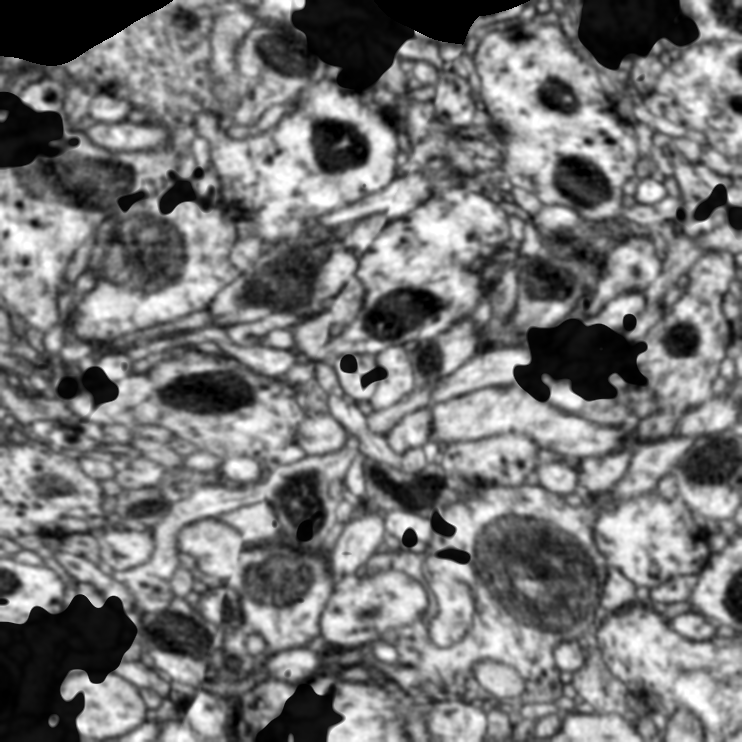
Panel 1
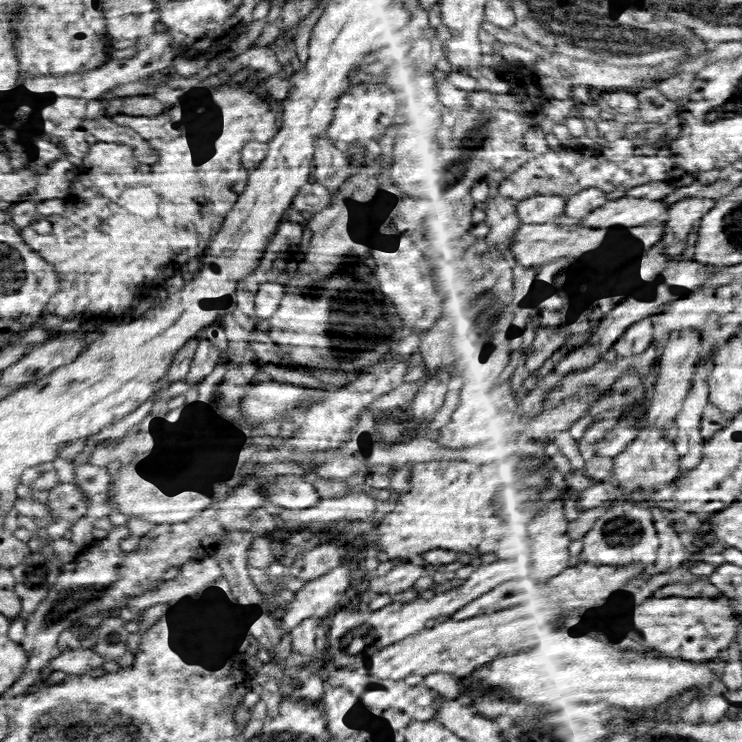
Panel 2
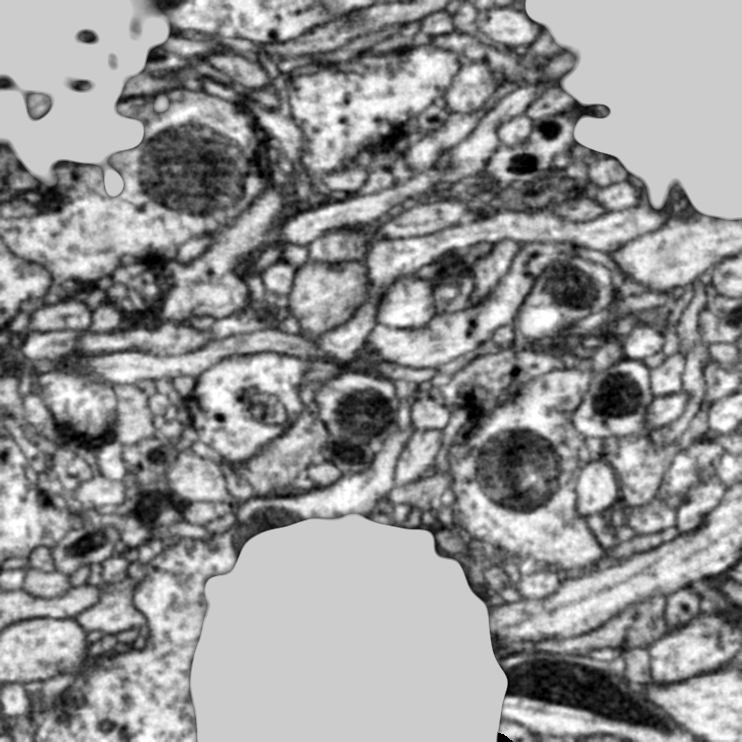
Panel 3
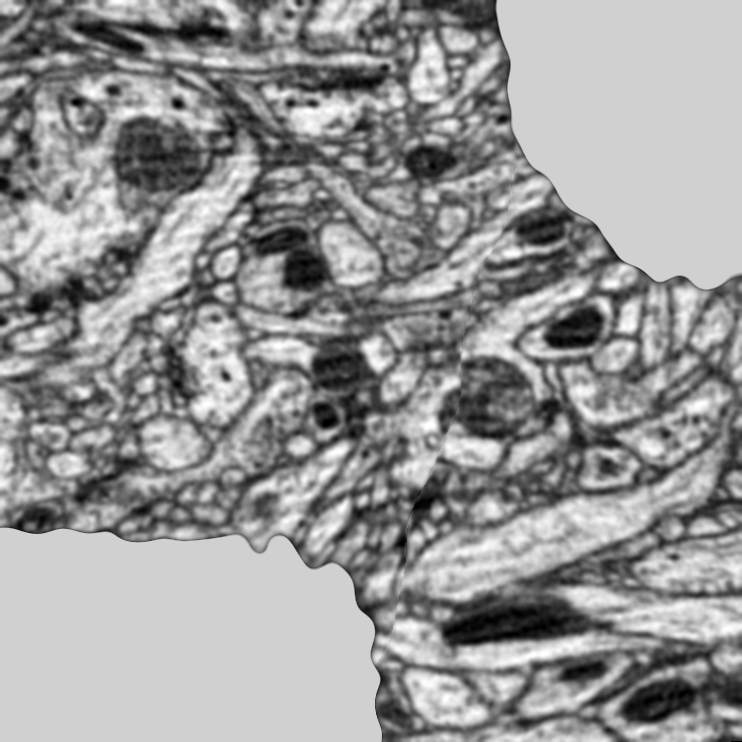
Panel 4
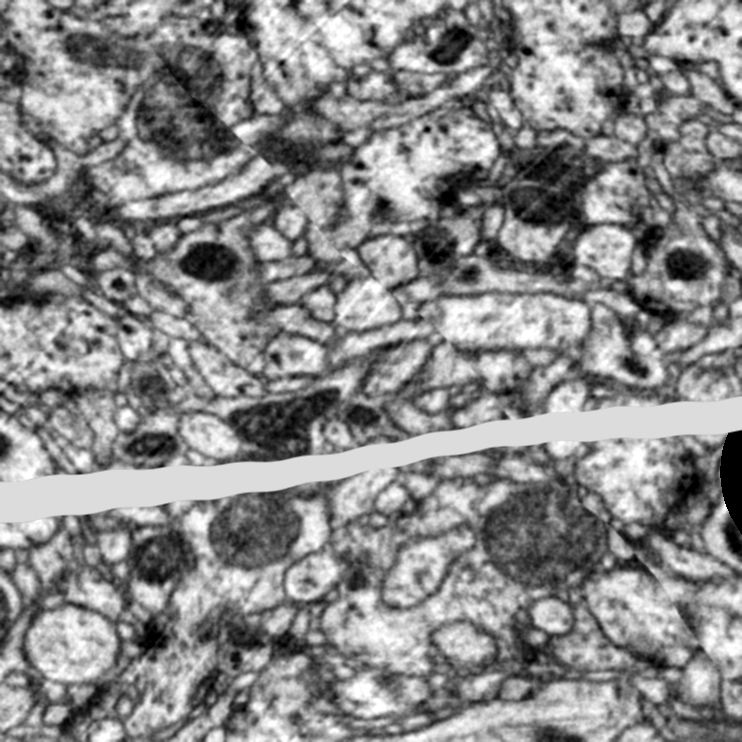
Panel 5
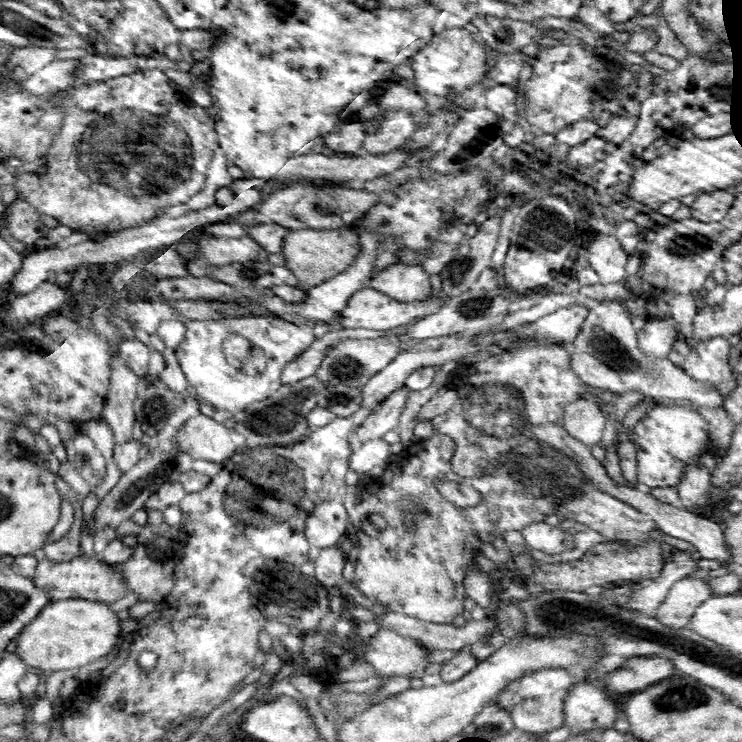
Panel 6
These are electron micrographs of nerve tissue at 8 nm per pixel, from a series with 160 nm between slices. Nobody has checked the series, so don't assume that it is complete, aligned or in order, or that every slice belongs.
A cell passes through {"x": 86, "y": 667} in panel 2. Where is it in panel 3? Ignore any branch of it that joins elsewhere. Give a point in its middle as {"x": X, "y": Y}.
{"x": 115, "y": 612}

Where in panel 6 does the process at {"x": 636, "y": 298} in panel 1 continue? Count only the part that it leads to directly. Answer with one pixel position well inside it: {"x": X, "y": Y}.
{"x": 605, "y": 253}

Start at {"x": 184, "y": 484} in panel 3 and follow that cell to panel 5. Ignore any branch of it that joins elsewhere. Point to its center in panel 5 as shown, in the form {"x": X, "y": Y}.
{"x": 206, "y": 434}

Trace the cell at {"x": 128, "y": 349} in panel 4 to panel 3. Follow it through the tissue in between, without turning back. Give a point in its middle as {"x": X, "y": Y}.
{"x": 135, "y": 424}

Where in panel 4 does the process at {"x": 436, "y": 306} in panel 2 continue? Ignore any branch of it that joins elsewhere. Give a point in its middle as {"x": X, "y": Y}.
{"x": 353, "y": 261}

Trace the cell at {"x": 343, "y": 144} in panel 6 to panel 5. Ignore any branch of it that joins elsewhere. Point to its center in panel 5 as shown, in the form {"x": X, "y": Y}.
{"x": 382, "y": 86}

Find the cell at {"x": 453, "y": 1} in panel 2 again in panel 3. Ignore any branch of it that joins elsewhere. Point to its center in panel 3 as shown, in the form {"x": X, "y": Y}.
{"x": 470, "y": 89}

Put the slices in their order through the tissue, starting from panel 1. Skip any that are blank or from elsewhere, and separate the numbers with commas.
1, 5, 6, 3, 4, 2

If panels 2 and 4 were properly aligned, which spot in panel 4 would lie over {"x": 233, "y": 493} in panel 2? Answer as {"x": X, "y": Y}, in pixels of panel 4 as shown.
{"x": 223, "y": 447}

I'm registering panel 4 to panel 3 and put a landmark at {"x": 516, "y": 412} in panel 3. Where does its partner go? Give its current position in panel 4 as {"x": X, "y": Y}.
{"x": 487, "y": 339}

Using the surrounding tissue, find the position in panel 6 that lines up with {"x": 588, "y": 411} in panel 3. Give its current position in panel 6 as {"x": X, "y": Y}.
{"x": 566, "y": 357}

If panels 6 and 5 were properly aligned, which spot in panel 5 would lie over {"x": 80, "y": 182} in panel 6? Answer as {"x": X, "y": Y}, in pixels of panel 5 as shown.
{"x": 130, "y": 151}

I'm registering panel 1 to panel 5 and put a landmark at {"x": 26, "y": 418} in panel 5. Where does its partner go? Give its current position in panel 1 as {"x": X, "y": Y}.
{"x": 12, "y": 557}

